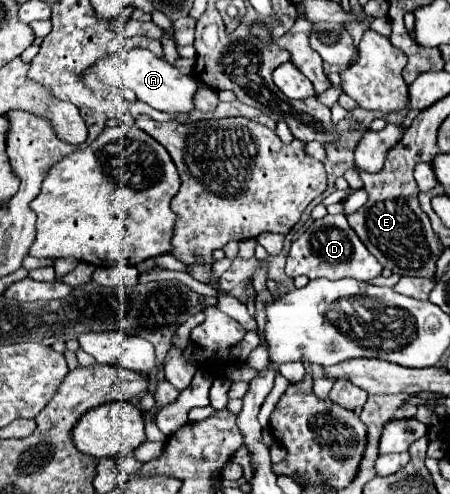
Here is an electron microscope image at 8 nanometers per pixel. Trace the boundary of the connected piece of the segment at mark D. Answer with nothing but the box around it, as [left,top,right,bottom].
[286,215,382,281]

